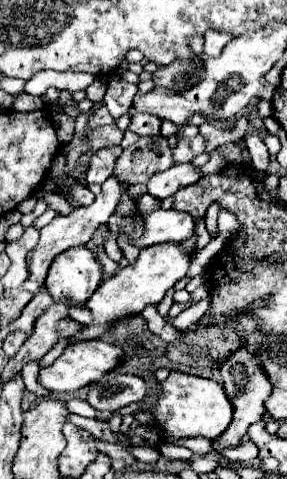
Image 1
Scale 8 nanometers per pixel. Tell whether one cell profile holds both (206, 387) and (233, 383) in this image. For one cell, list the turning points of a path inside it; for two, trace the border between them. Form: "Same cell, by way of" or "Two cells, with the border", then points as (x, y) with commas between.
Two cells, with the border (213, 441), (224, 434), (228, 426), (231, 426), (233, 417), (235, 417), (235, 406), (232, 404), (231, 398), (228, 398), (223, 386)

